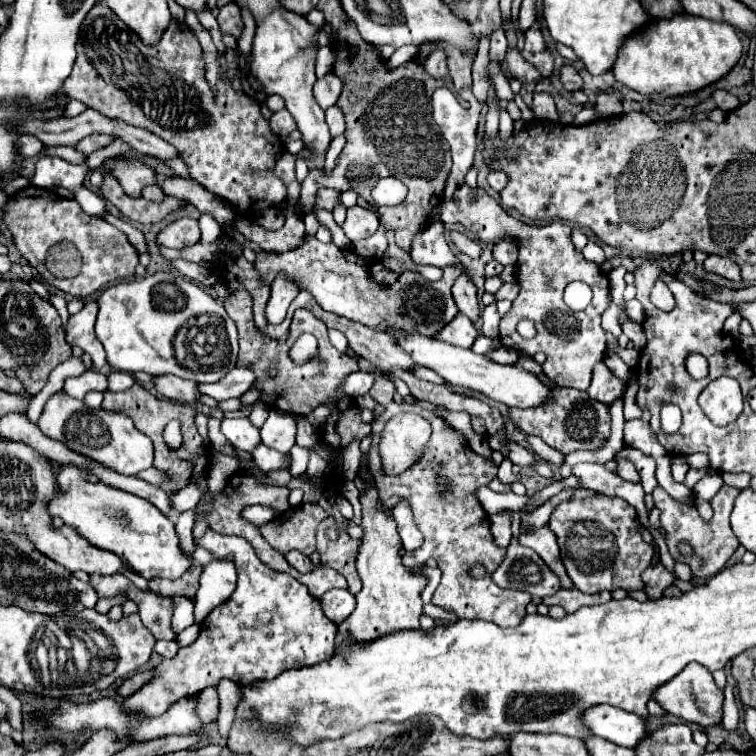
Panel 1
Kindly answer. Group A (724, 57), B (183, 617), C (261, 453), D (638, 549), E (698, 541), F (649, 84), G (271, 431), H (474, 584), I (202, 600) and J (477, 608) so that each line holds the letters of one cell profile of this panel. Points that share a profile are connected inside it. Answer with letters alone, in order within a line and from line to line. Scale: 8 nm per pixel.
A F
B
C
D
E
G
H J
I

